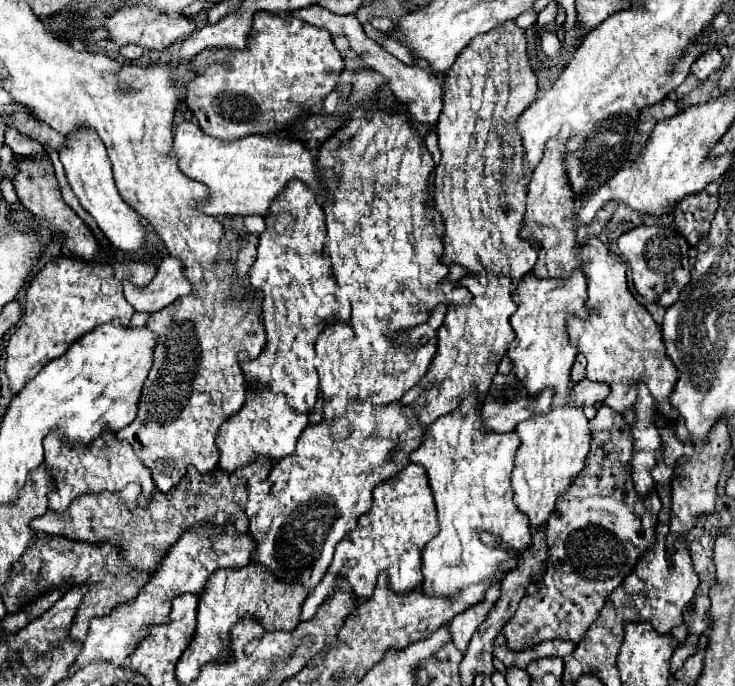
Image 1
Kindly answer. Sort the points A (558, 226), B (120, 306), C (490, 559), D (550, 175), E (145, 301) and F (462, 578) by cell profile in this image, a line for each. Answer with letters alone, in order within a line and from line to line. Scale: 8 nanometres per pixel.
A D
B
C F
E

